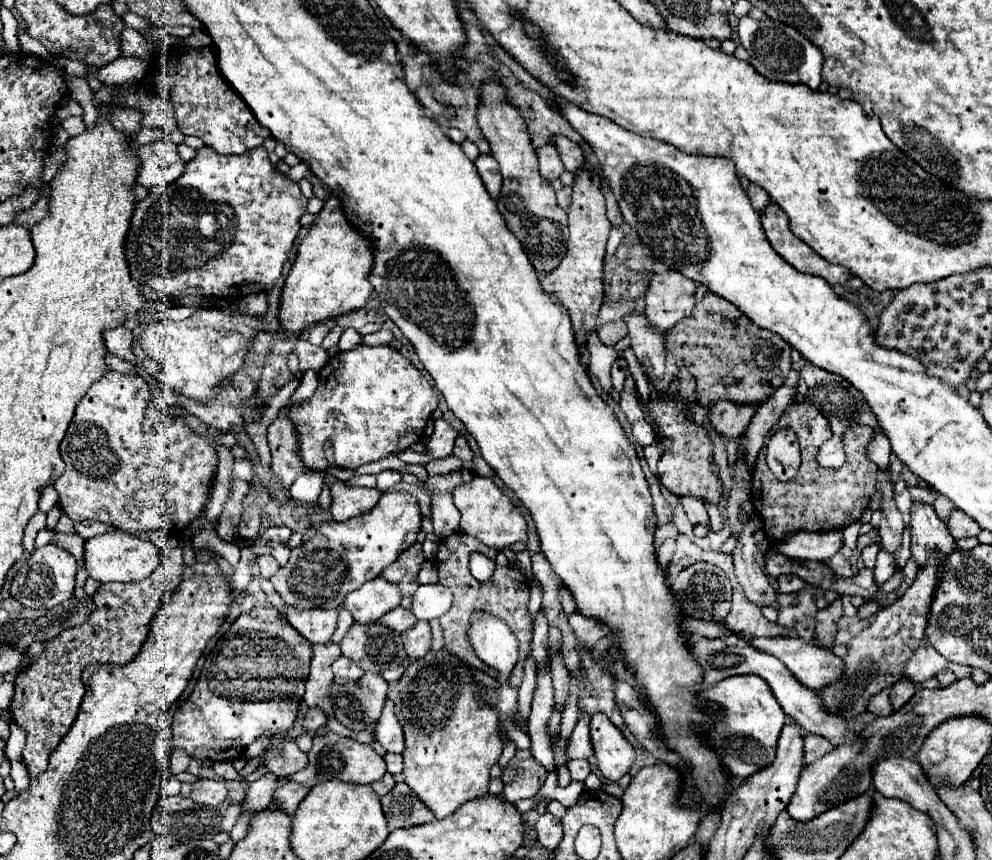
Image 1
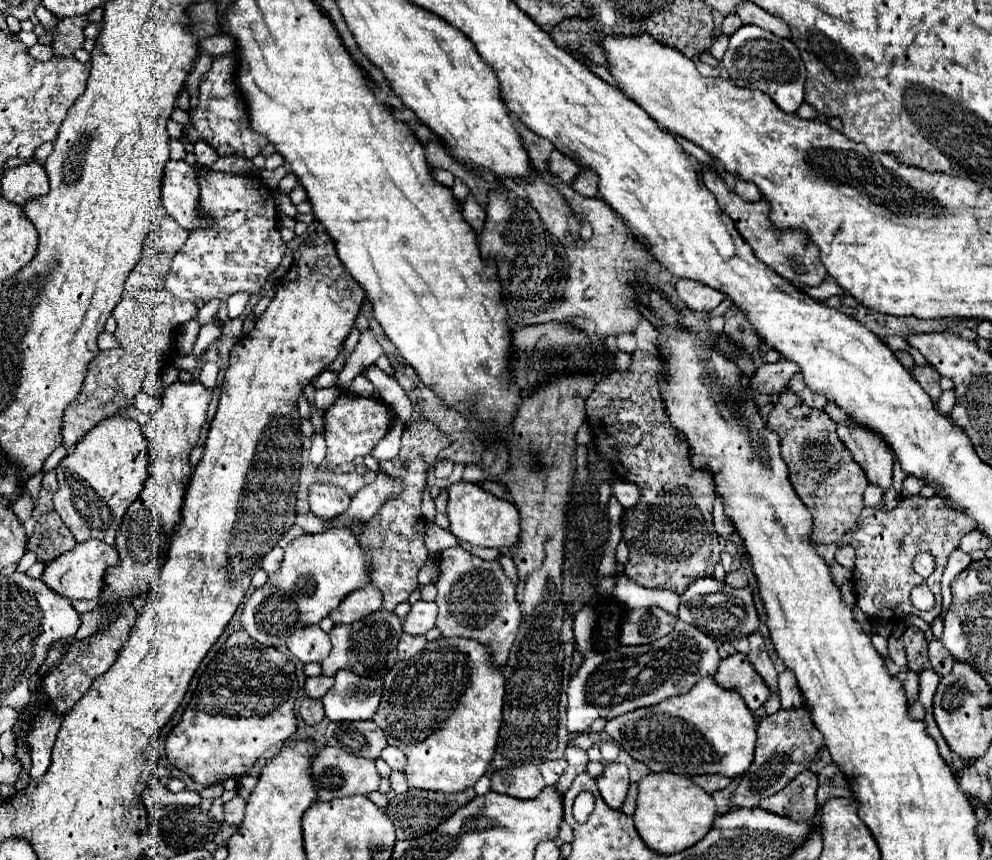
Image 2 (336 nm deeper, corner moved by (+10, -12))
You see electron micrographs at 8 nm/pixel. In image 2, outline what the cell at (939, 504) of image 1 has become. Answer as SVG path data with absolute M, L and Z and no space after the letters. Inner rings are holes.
M908 496L890 512L876 512L866 516L858 524L858 532L852 532L850 546L856 550L856 568L854 568L854 588L856 588L856 606L864 610L868 618L876 620L902 620L902 614L916 614L928 624L942 612L942 594L940 594L940 578L948 556L958 548L960 538L976 528L974 520L964 516L958 510L946 508L942 498L922 498ZM928 552L934 556L934 572L928 578L920 578L912 570L912 560L916 554ZM918 584L926 584L934 596L936 604L930 612L920 612L914 608L910 600L910 590Z

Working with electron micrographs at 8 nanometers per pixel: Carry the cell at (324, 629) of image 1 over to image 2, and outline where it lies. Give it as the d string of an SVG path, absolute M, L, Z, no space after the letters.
M320 626L298 628L288 638L286 646L300 662L322 662L330 654L330 638Z

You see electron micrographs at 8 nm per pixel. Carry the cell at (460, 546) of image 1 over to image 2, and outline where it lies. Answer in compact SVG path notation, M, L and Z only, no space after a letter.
M448 548L440 554L440 576L436 580L440 608L436 628L440 636L472 638L490 648L494 666L502 668L508 660L512 642L520 628L520 604L516 600L516 586L506 578L498 560L486 562L464 548Z

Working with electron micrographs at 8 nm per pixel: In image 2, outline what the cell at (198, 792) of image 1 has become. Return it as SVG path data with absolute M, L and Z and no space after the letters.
M236 796L234 800L224 804L224 822L238 826L244 818L244 808L246 808L246 800L242 796Z

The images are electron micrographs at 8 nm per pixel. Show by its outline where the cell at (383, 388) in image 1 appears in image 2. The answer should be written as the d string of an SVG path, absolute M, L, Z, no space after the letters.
M340 394L324 412L324 440L328 446L326 460L334 466L352 462L356 456L368 456L372 448L386 436L394 420L394 410L380 398L364 398L354 394Z

